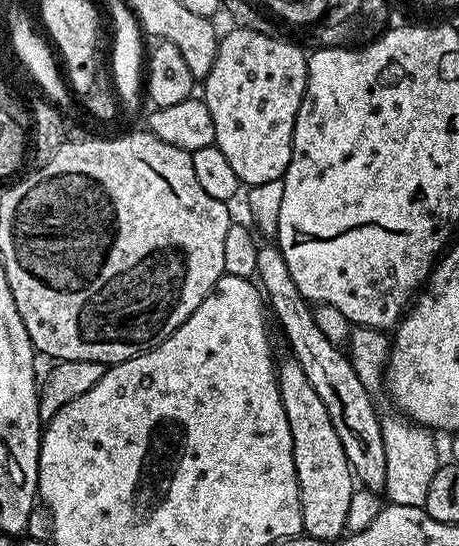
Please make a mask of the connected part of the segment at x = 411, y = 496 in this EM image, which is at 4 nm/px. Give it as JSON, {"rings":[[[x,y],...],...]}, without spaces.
{"rings":[[[401,414],[384,415],[381,420],[382,439],[385,445],[387,500],[398,506],[423,506],[429,492],[430,481],[441,465],[434,433],[428,428],[412,422]]]}

